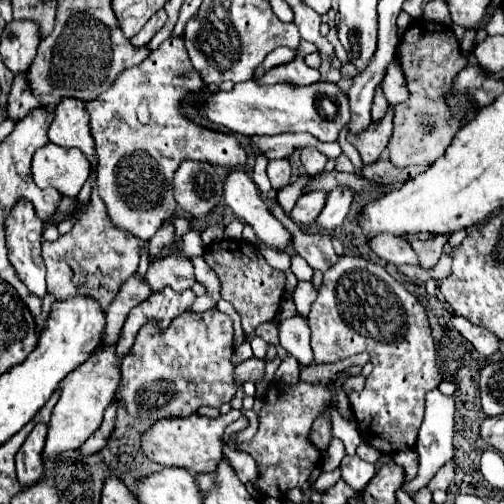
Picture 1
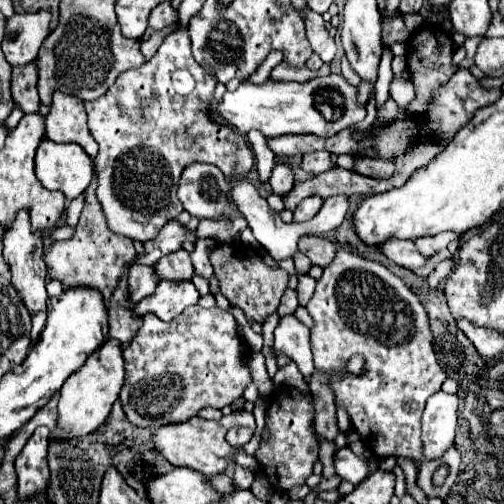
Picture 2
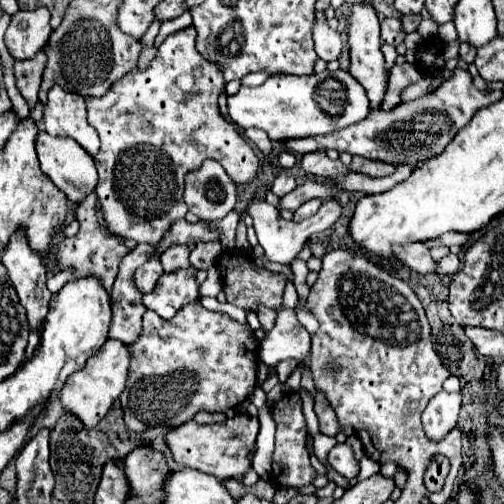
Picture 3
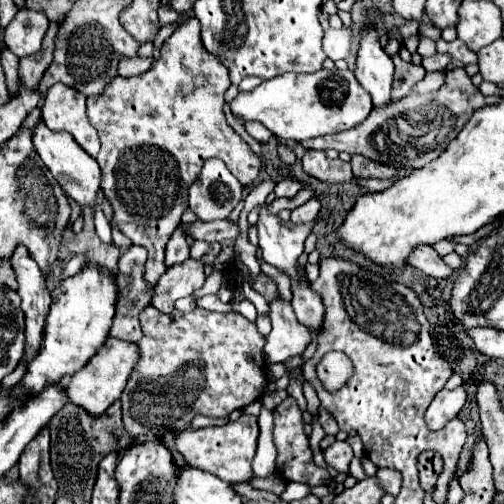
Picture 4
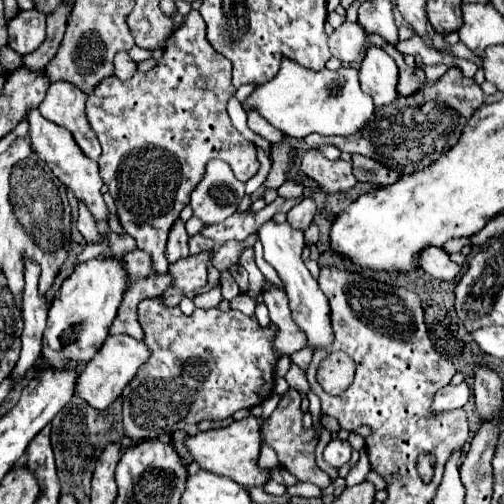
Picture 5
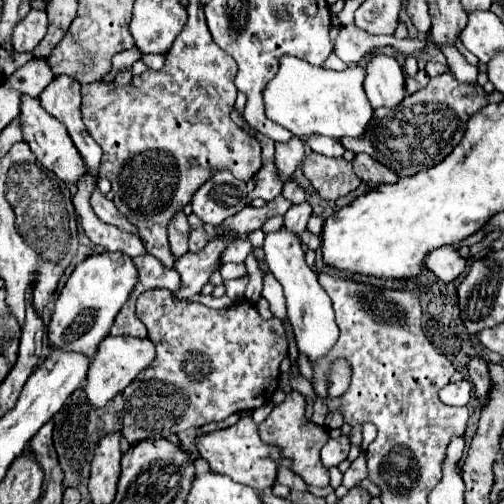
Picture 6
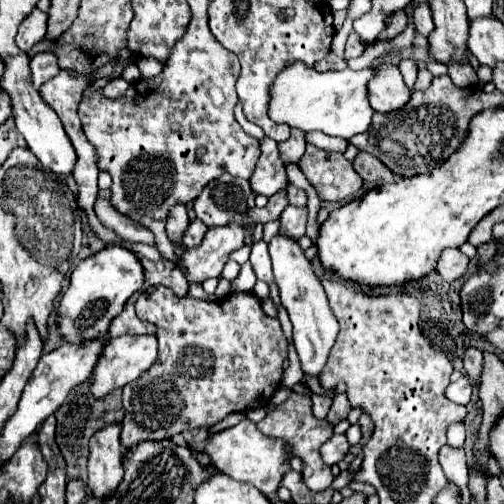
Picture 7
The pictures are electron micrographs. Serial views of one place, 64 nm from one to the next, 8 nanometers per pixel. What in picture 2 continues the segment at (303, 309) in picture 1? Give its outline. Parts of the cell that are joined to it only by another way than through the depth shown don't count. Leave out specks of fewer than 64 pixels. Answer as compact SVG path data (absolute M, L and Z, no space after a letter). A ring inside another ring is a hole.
M300 276L298 288L296 288L296 294L298 294L298 302L300 302L300 306L306 306L306 304L308 304L308 300L312 298L314 286L316 286L316 280L314 280L314 278L310 278L310 276Z

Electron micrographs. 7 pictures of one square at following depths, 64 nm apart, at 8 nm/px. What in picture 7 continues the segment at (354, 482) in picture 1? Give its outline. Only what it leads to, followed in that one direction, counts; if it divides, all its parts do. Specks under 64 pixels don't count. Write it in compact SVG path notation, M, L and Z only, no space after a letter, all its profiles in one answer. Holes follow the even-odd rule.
M334 434L330 440L326 440L326 442L322 444L320 454L322 454L324 464L334 466L334 464L338 464L340 460L344 460L344 456L348 454L348 450L350 450L350 444L348 444L346 436L344 436L344 434Z

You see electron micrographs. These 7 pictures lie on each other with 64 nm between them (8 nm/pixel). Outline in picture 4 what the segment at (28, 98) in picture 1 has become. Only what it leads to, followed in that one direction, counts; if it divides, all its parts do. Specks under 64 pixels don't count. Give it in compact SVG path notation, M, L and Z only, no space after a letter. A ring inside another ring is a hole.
M50 24L46 36L44 36L44 44L40 48L40 52L20 58L20 68L18 68L18 76L24 88L38 88L44 70L50 66L52 62L52 54L54 54L54 38L56 38L56 30L58 24Z

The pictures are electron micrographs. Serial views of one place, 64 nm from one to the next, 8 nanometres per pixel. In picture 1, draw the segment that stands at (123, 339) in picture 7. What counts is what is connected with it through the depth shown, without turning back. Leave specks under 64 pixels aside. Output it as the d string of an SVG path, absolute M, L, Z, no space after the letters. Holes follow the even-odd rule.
M116 346L102 348L88 358L88 364L82 364L62 380L62 394L56 402L50 422L48 422L48 436L46 446L42 452L44 462L54 462L68 450L78 450L102 424L102 416L106 406L116 398L116 390L120 386L120 366L116 360Z

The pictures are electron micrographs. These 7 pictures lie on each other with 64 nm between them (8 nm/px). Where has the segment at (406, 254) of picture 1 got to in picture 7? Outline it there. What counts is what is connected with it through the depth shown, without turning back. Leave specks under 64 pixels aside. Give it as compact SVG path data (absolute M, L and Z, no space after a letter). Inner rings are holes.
M446 248L436 260L436 270L446 282L452 282L468 272L468 262L470 260L458 248Z

